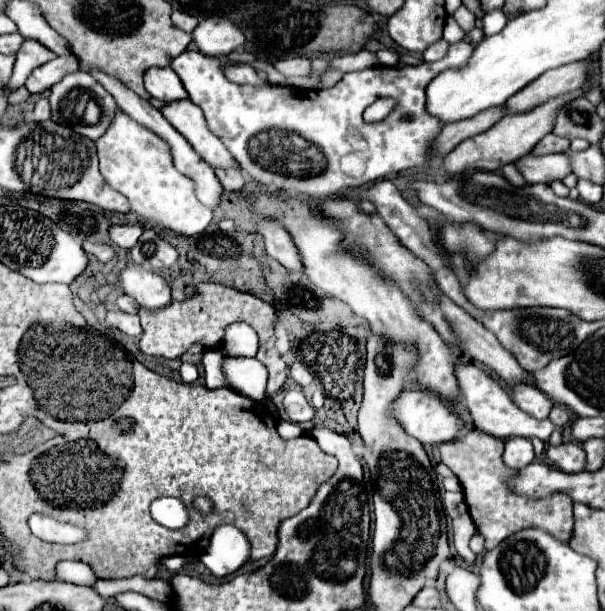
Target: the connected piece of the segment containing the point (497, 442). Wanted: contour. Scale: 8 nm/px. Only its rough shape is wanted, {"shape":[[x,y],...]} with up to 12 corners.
{"shape":[[471,429],[439,445],[491,551],[525,527],[567,543],[573,501],[513,495],[504,441]]}

